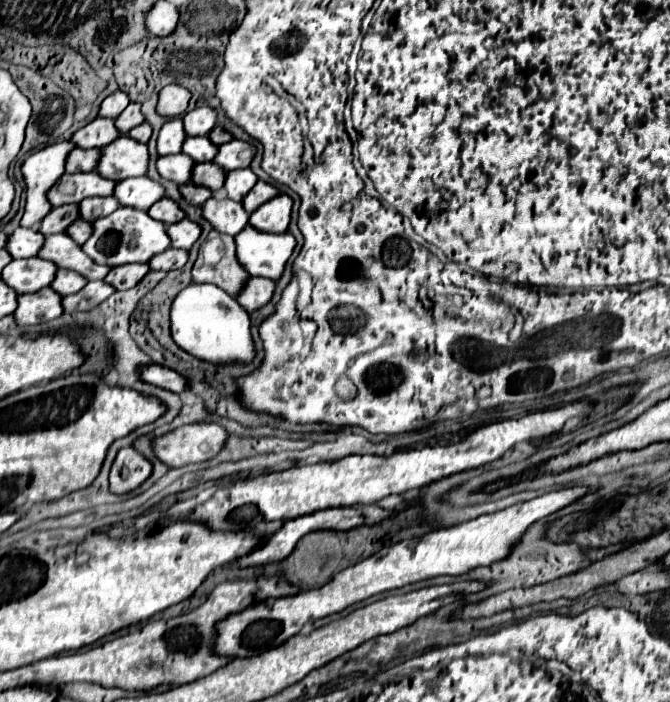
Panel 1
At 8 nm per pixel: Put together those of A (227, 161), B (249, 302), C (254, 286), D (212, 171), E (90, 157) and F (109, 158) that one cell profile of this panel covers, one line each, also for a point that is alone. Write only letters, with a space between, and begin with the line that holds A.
A
B C
D
E
F

